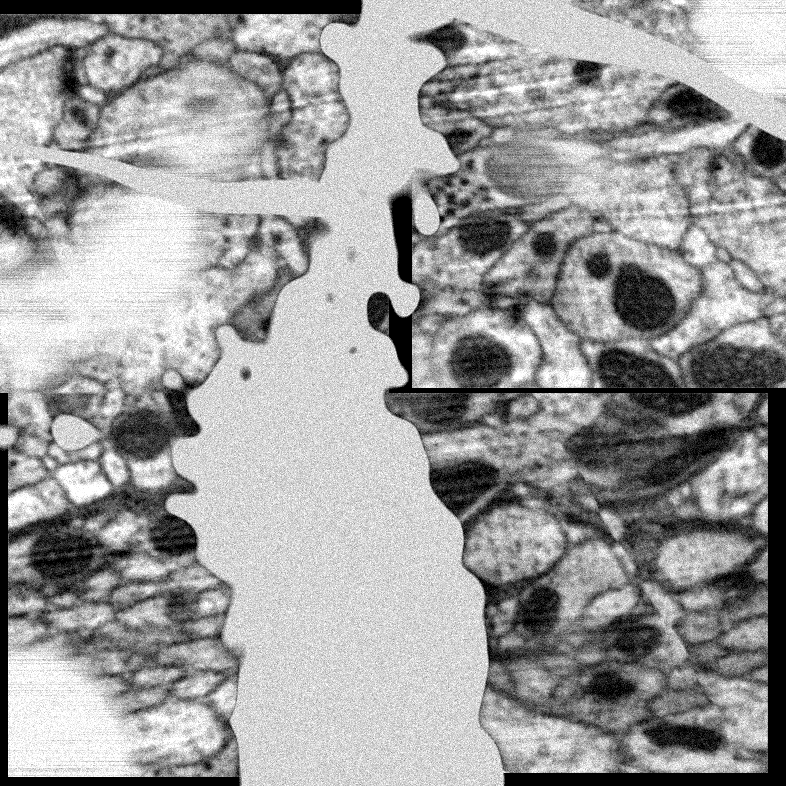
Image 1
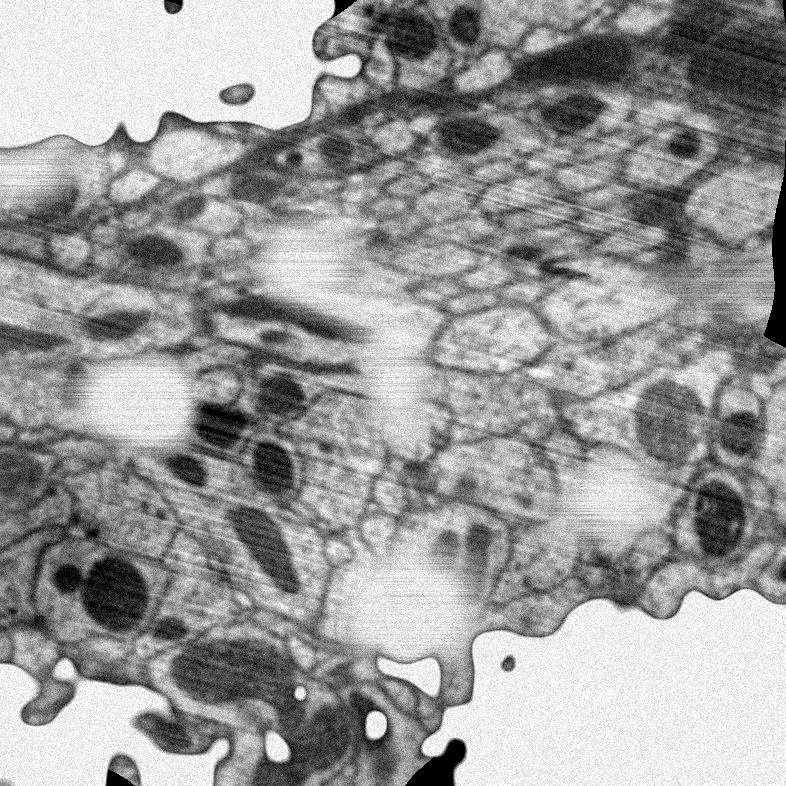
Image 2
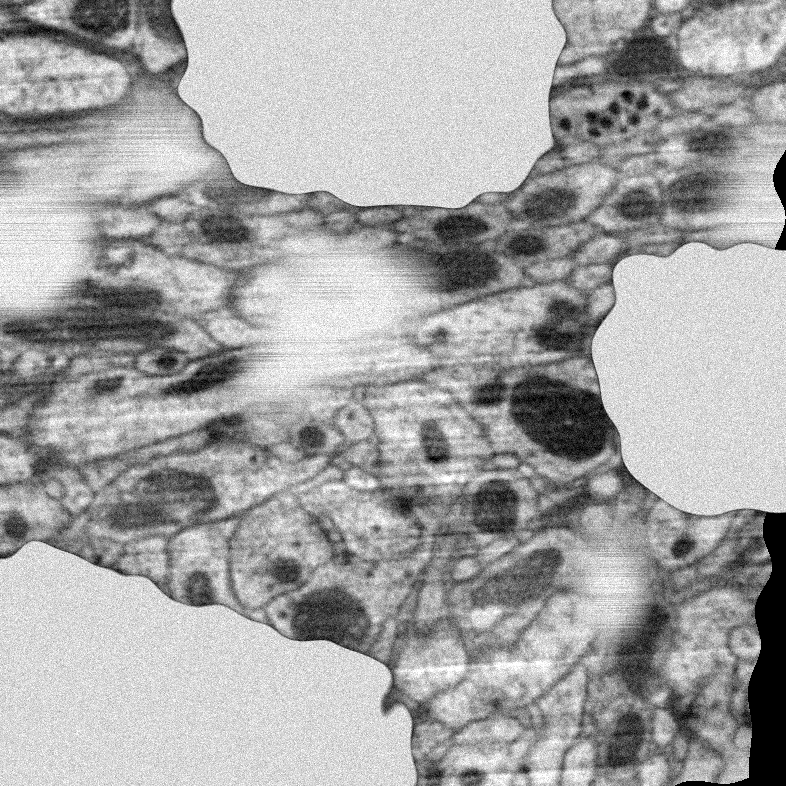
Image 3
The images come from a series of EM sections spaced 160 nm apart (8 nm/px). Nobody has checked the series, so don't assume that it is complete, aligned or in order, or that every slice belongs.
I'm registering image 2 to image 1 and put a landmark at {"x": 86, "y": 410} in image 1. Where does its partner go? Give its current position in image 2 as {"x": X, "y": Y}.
{"x": 360, "y": 10}

